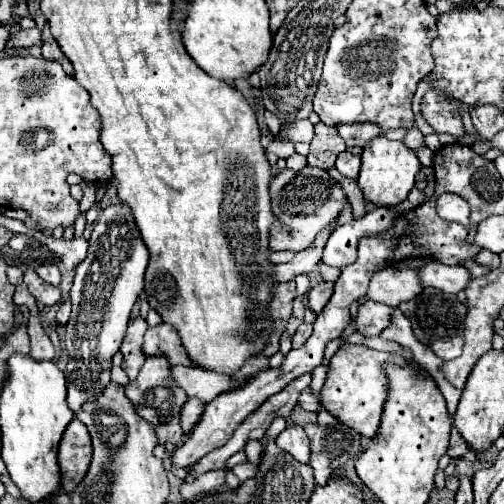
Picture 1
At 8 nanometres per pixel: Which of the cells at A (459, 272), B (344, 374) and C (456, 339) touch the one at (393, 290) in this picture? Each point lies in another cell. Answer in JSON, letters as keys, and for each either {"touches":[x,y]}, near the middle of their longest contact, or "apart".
{"A":{"touches":[419,278]},"B":"apart","C":{"touches":[412,298]}}

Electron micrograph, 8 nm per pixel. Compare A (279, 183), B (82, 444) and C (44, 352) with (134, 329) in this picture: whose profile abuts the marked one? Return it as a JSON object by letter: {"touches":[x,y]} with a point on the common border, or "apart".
{"A":"apart","B":"apart","C":"apart"}

